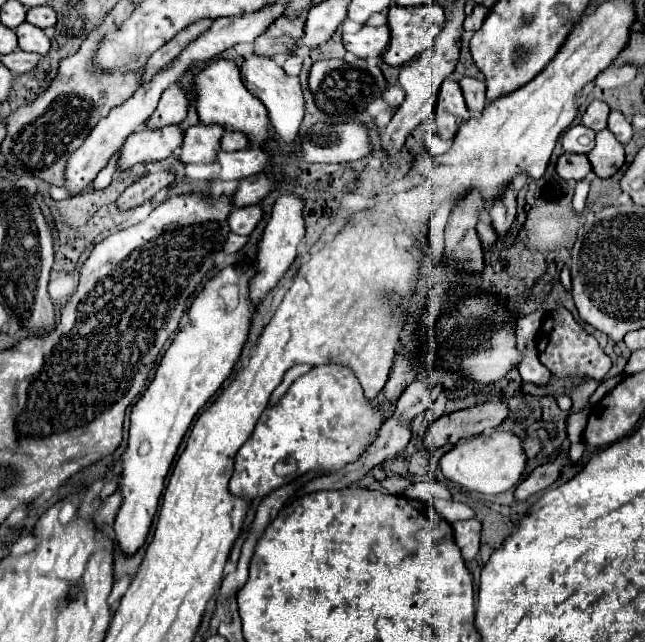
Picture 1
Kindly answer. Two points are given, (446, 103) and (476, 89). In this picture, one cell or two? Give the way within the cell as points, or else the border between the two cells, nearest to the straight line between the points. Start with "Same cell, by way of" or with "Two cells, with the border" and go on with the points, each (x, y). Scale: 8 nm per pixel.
Two cells, with the border (456, 79), (456, 81), (459, 83), (459, 86), (461, 87), (463, 98), (465, 99), (465, 104), (467, 105), (469, 112), (473, 116)

